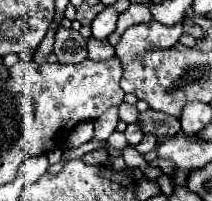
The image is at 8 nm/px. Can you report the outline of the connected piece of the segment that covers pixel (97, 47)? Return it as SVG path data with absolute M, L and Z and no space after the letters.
M95 38L87 40L87 52L89 52L91 60L105 60L105 58L115 56L115 48L109 44L109 40L99 42Z

